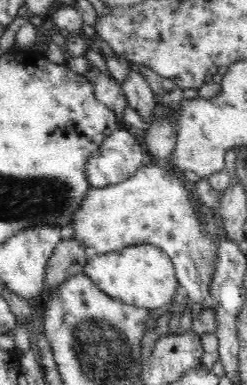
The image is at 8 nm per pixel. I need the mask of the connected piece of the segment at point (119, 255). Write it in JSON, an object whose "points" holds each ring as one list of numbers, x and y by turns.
{"points":[[141,244,118,251,105,252,104,255,90,254,84,273,93,280,109,297,149,311,173,303,175,289,179,287,175,267,159,247]]}

